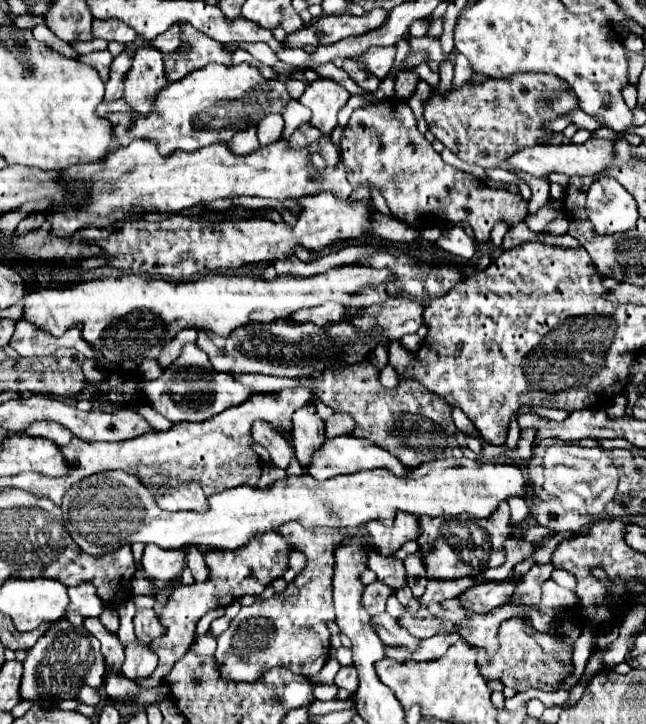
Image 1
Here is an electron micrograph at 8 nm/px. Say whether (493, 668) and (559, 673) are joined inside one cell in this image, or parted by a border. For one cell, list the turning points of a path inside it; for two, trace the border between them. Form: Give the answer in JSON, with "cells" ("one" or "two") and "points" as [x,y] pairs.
{"cells":"one","points":[[498,667]]}

